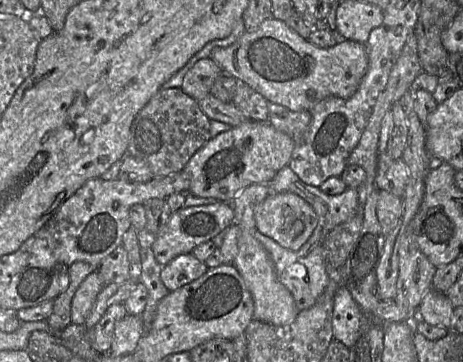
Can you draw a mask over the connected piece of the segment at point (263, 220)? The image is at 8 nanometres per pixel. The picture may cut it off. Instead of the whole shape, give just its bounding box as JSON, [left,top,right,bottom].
[255,193,317,250]

